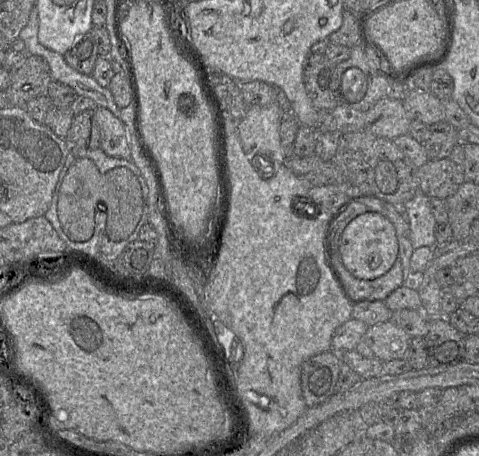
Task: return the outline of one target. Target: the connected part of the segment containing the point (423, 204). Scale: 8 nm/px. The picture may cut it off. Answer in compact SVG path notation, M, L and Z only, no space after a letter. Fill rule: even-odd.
M419 189L404 206L405 220L409 227L409 239L413 249L434 247L437 223L431 212L430 198Z

